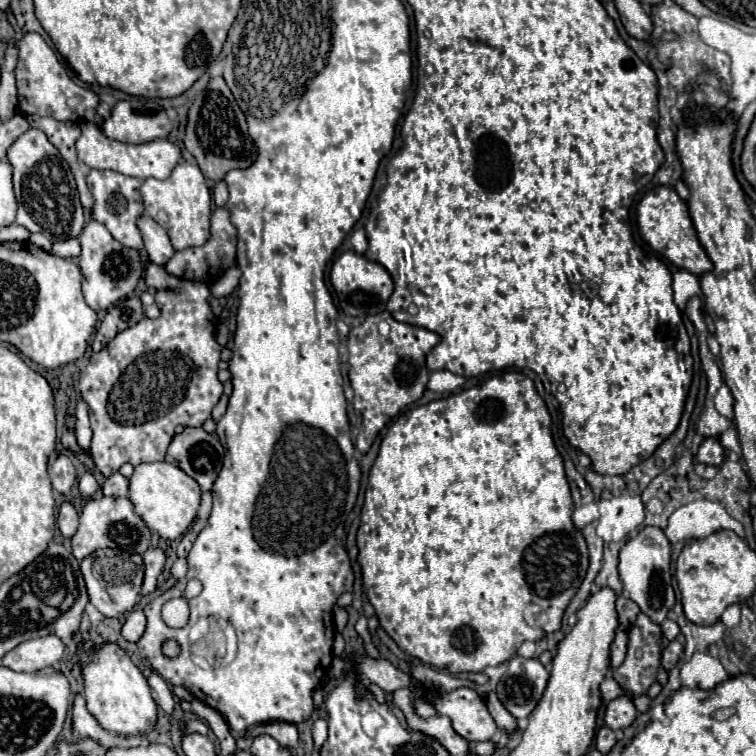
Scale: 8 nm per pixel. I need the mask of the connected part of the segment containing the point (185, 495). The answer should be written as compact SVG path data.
M168 462L138 464L134 476L130 478L130 500L136 506L136 514L142 516L146 526L160 538L176 540L180 538L192 520L196 518L200 506L200 486L184 470Z

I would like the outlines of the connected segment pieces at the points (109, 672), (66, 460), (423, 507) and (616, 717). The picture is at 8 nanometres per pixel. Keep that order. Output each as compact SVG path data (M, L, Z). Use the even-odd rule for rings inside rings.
M104 644L96 650L96 662L82 668L84 676L84 698L90 714L98 724L120 736L140 736L154 728L158 718L158 706L152 700L150 686L142 670L130 660L130 656L116 644Z
M58 454L50 460L48 474L52 480L52 488L60 494L70 494L72 486L76 484L76 478L78 478L76 468L74 468L70 456L66 456L66 454Z
M504 372L488 378L482 386L474 386L452 394L442 400L434 400L426 406L418 406L402 412L394 424L388 428L380 444L378 458L368 476L366 500L360 514L358 530L358 562L362 566L362 582L370 604L376 610L380 626L396 640L396 644L410 656L418 658L428 666L446 668L452 674L460 672L482 672L488 666L498 666L508 662L526 640L540 640L548 632L554 632L562 624L562 614L578 592L586 570L588 570L588 548L582 532L572 522L572 496L564 472L562 456L558 454L552 432L550 414L544 400L538 396L534 382L522 372ZM536 606L538 614L530 620L530 608Z
M618 696L616 700L606 704L606 712L604 712L604 722L606 726L610 726L612 730L616 728L628 728L632 726L632 722L636 720L638 712L634 708L634 702L630 696Z

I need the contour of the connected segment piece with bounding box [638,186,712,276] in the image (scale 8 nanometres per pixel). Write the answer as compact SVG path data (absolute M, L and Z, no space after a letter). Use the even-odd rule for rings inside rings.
M658 186L640 200L638 230L640 230L642 238L652 246L652 250L662 254L666 260L670 260L680 270L688 270L696 276L712 270L712 262L706 256L702 244L698 242L696 228L692 228L692 218L690 218L688 206L686 206L686 202L680 200L680 196L676 194L674 188Z

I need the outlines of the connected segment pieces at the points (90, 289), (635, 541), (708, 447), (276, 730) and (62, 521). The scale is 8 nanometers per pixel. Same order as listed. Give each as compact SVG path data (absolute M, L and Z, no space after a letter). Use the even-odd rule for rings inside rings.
M88 220L82 234L80 234L82 254L80 254L80 270L84 274L82 280L82 292L88 302L88 306L96 312L106 310L114 306L120 298L126 298L134 292L138 280L144 274L144 262L138 254L138 250L126 248L124 244L116 242L112 234L96 220Z
M644 526L634 538L630 538L620 548L618 574L628 598L632 598L652 622L662 624L668 610L674 606L674 590L670 578L670 542L664 532L656 526Z
M706 438L700 444L698 454L696 454L696 462L700 462L700 464L712 464L716 468L722 466L722 462L724 462L724 450L718 444L716 438Z
M268 722L268 724L260 724L260 726L254 726L252 730L248 730L248 734L250 736L270 734L272 738L276 738L286 748L298 746L298 730L296 730L294 724L288 724L288 722Z
M64 502L58 512L58 528L64 538L72 538L78 528L78 512L70 502Z

